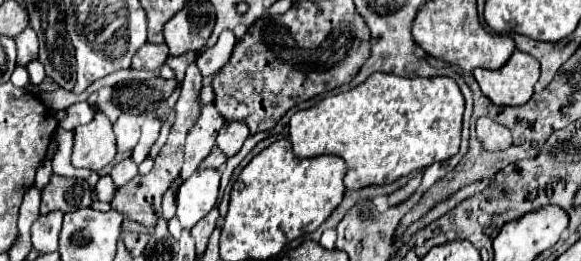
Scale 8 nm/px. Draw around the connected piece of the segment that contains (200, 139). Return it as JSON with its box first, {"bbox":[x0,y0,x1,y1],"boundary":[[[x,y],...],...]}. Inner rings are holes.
{"bbox":[182,104,226,180],"boundary":[[[206,104],[202,108],[202,114],[198,122],[192,126],[186,138],[186,154],[184,154],[184,166],[182,166],[182,180],[188,180],[200,166],[200,162],[210,154],[216,136],[226,120],[222,120],[222,114],[216,112],[214,104]]]}

